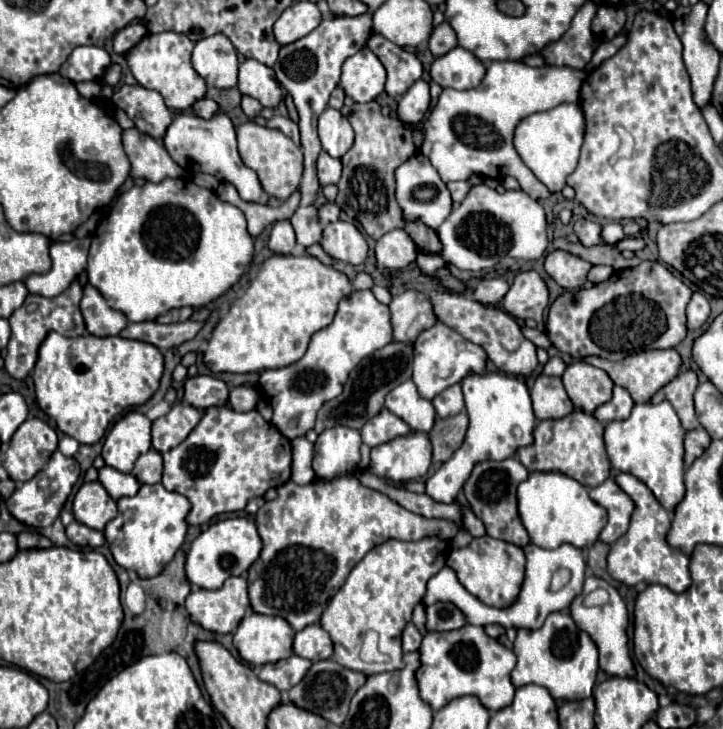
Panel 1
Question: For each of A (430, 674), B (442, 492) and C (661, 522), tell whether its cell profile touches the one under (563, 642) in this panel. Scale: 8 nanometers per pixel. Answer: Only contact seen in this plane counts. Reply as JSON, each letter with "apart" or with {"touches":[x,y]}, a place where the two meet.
{"A":{"touches":[513,669]},"B":"apart","C":"apart"}

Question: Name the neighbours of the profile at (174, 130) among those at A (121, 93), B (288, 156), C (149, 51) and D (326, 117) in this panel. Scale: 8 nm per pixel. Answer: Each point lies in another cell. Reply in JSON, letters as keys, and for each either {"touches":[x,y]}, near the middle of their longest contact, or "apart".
{"A":{"touches":[168,125]},"B":{"touches":[247,166]},"C":{"touches":[181,110]},"D":"apart"}

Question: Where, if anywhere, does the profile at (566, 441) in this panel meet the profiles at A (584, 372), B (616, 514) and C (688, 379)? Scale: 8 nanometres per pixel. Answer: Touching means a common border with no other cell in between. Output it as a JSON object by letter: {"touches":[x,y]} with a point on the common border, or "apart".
{"A":{"touches":[584,411]},"B":{"touches":[600,483]},"C":"apart"}

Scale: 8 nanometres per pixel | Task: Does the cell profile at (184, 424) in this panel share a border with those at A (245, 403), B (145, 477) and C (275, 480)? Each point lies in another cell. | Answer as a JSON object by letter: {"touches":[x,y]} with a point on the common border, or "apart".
{"A":"apart","B":{"touches":[157,449]},"C":{"touches":[187,436]}}

